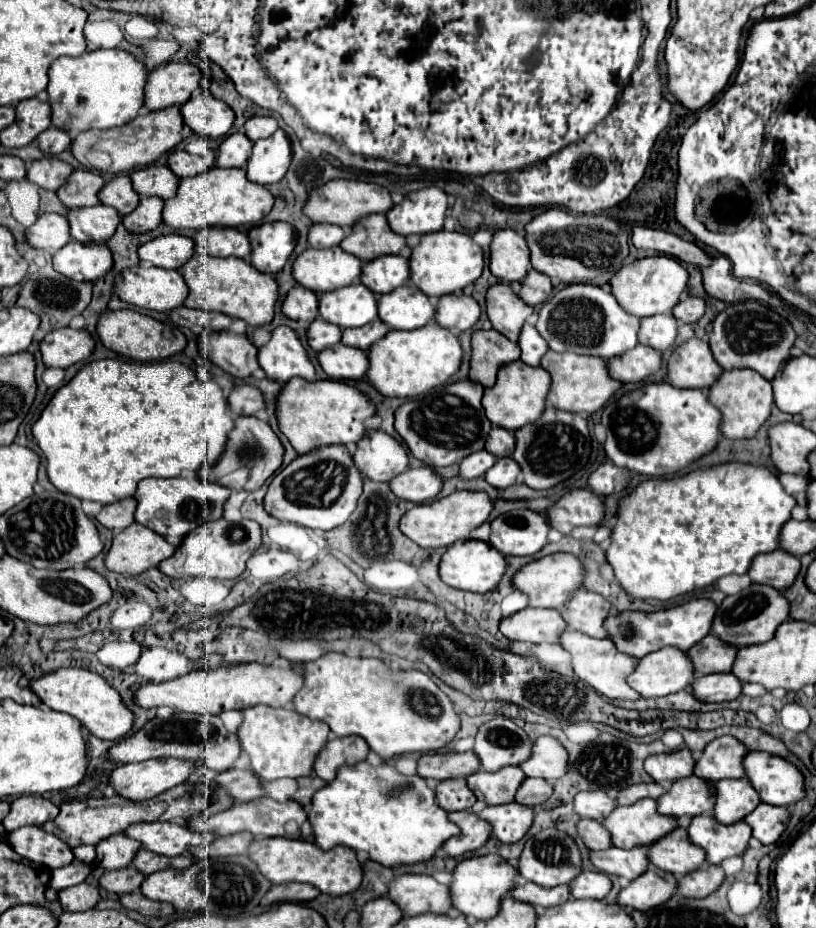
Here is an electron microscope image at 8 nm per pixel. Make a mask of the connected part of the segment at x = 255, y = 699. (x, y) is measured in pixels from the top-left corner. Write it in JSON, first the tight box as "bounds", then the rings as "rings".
{"bounds":[135,663,303,715],"rings":[[[241,663],[233,667],[217,667],[217,669],[197,669],[183,677],[165,683],[145,683],[135,693],[135,701],[141,707],[163,707],[173,705],[185,713],[199,715],[217,715],[227,709],[245,709],[253,705],[269,705],[269,707],[287,707],[295,693],[299,693],[303,685],[303,677],[293,669],[279,669],[271,665],[259,663]]]}

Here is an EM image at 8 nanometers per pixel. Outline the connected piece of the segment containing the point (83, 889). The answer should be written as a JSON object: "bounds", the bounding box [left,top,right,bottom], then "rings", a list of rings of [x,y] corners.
{"bounds":[59,883,99,911],"rings":[[[79,883],[59,891],[59,901],[63,911],[87,911],[99,901],[99,889],[89,883]]]}

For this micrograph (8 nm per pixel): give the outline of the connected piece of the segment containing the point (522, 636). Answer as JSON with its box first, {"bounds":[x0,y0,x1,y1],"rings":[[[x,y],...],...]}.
{"bounds":[499,607,563,643],"rings":[[[525,607],[499,621],[499,631],[511,641],[557,643],[563,629],[561,609],[555,607]]]}

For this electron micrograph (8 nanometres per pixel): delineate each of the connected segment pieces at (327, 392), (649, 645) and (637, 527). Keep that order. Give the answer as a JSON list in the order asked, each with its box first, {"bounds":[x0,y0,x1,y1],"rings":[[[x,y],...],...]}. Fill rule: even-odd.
[{"bounds":[275,377,375,455],"rings":[[[295,377],[293,381],[287,381],[279,391],[275,401],[275,415],[281,433],[289,439],[293,449],[303,455],[325,445],[357,443],[365,435],[367,429],[363,423],[375,415],[375,407],[361,391],[347,383],[333,379],[305,381]]]},{"bounds":[605,599,717,659],"rings":[[[693,599],[681,607],[659,609],[653,613],[613,611],[605,619],[605,631],[607,631],[607,639],[611,639],[621,653],[637,657],[637,659],[641,659],[643,655],[647,655],[651,651],[663,649],[667,645],[687,651],[689,647],[693,647],[697,641],[701,641],[709,633],[715,609],[717,607],[709,599]]]},{"bounds":[607,463,795,599],"rings":[[[725,463],[701,467],[669,481],[647,479],[639,483],[617,505],[617,523],[611,531],[611,547],[607,547],[607,563],[615,569],[615,577],[627,595],[635,599],[659,599],[701,589],[729,573],[747,573],[751,561],[759,553],[771,553],[779,547],[779,531],[791,519],[795,499],[787,495],[767,467],[749,463]]]}]

